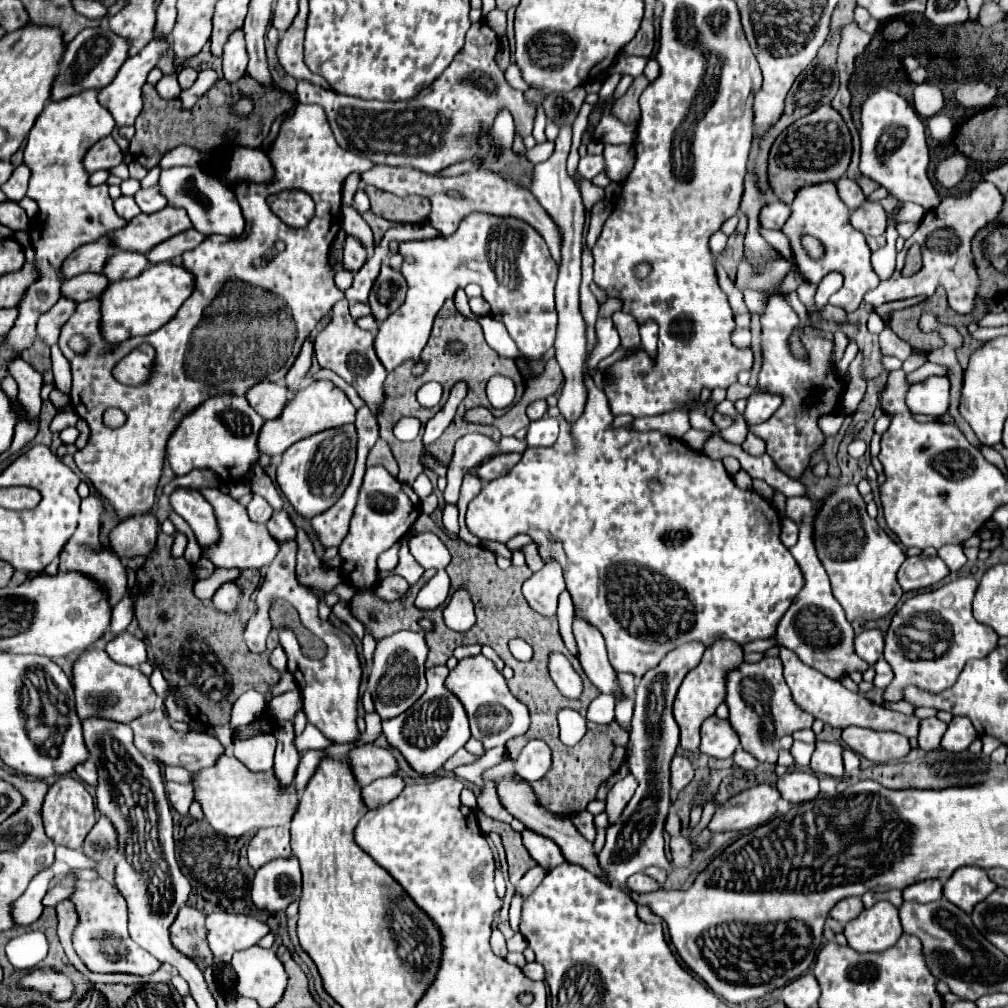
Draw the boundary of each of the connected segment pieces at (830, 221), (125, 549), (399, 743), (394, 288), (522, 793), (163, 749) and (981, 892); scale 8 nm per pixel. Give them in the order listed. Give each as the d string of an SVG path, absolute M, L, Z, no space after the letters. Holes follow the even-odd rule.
M822 182L822 184L800 188L800 192L796 192L794 202L790 204L790 210L792 210L790 218L782 226L782 232L788 236L788 242L794 252L794 262L796 262L796 268L798 268L802 280L810 282L810 284L818 284L828 272L832 272L832 270L840 272L844 276L844 286L840 288L840 292L836 292L832 296L832 306L840 306L846 312L854 312L860 306L864 292L876 288L880 278L876 276L876 272L870 266L870 248L864 240L864 234L854 230L848 222L850 210L836 196L834 182ZM804 234L818 238L826 246L826 256L822 260L816 262L806 256L804 248L800 246L800 236L804 236Z
M134 516L120 522L108 536L110 550L118 558L146 556L152 552L158 536L158 522L154 516Z
M434 666L426 670L428 690L414 702L412 708L396 718L382 720L382 734L390 748L398 750L410 768L422 776L430 776L442 768L442 764L462 748L470 738L468 718L462 704L444 688L448 666Z
M384 264L380 270L380 276L376 278L372 292L370 292L372 316L378 322L386 320L404 302L404 292L406 292L404 276L400 276L400 272L396 272Z
M508 776L508 778L500 778L500 780L498 780L498 796L500 796L504 808L506 808L514 818L522 820L522 822L526 824L526 828L530 828L530 830L534 830L534 832L538 832L538 834L548 836L550 840L554 840L554 842L560 846L560 850L562 850L562 854L564 854L564 858L566 858L568 862L582 864L584 868L592 870L594 876L598 876L596 856L594 856L594 852L592 852L592 842L584 840L584 836L580 836L580 832L576 832L576 828L574 828L574 824L570 822L570 818L566 818L566 816L556 816L556 814L548 812L546 808L538 806L536 796L532 794L532 790L530 790L528 784L514 782L510 776Z
M154 710L144 716L138 716L130 722L130 728L134 730L134 746L150 760L158 760L162 764L172 766L184 766L188 772L198 772L198 768L212 766L216 756L224 752L224 746L210 736L208 732L178 732L172 728L168 716L164 710Z
M968 866L968 868L956 870L950 876L950 880L944 884L944 898L956 904L966 914L972 914L972 908L978 902L986 900L986 896L992 894L994 890L996 890L996 884L988 880L984 870L976 866Z

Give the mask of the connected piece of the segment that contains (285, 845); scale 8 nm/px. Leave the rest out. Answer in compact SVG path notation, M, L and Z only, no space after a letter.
M262 828L256 832L256 836L248 844L248 862L254 870L264 866L270 860L276 858L290 858L290 830L280 828Z

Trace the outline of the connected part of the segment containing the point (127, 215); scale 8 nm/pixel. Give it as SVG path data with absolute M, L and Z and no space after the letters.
M120 196L120 198L114 202L114 210L116 210L116 214L118 214L120 218L124 218L124 220L132 220L134 216L140 214L140 208L136 206L136 202L134 202L132 196Z

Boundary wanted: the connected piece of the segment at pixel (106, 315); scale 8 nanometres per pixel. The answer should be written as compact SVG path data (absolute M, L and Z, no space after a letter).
M170 262L150 264L140 276L110 282L100 296L100 334L106 344L116 346L132 336L146 336L160 330L174 318L182 302L194 290L194 276L182 266Z

